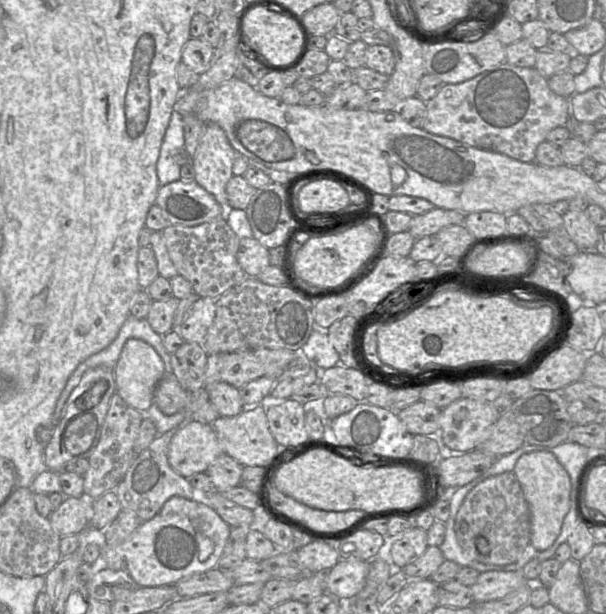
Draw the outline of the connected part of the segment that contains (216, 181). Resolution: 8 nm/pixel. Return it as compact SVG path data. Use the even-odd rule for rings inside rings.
M205 123L205 129L192 158L195 182L216 201L227 207L226 186L232 176L236 151L224 130L216 123Z

